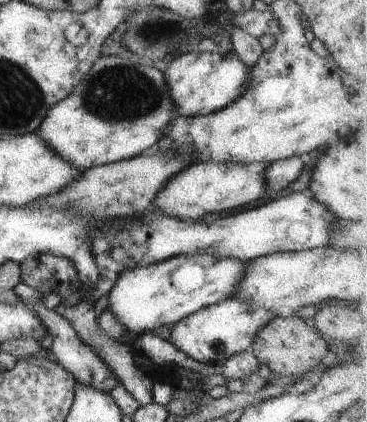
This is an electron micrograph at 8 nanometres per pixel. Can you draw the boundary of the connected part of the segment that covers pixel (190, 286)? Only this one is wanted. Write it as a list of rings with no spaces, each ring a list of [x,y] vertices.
[[[202,253],[170,257],[153,265],[125,270],[109,292],[108,309],[130,332],[153,332],[160,327],[171,326],[201,308],[222,302],[228,297],[232,298],[231,294],[241,280],[245,280],[245,262],[240,259],[222,258],[212,253]]]

